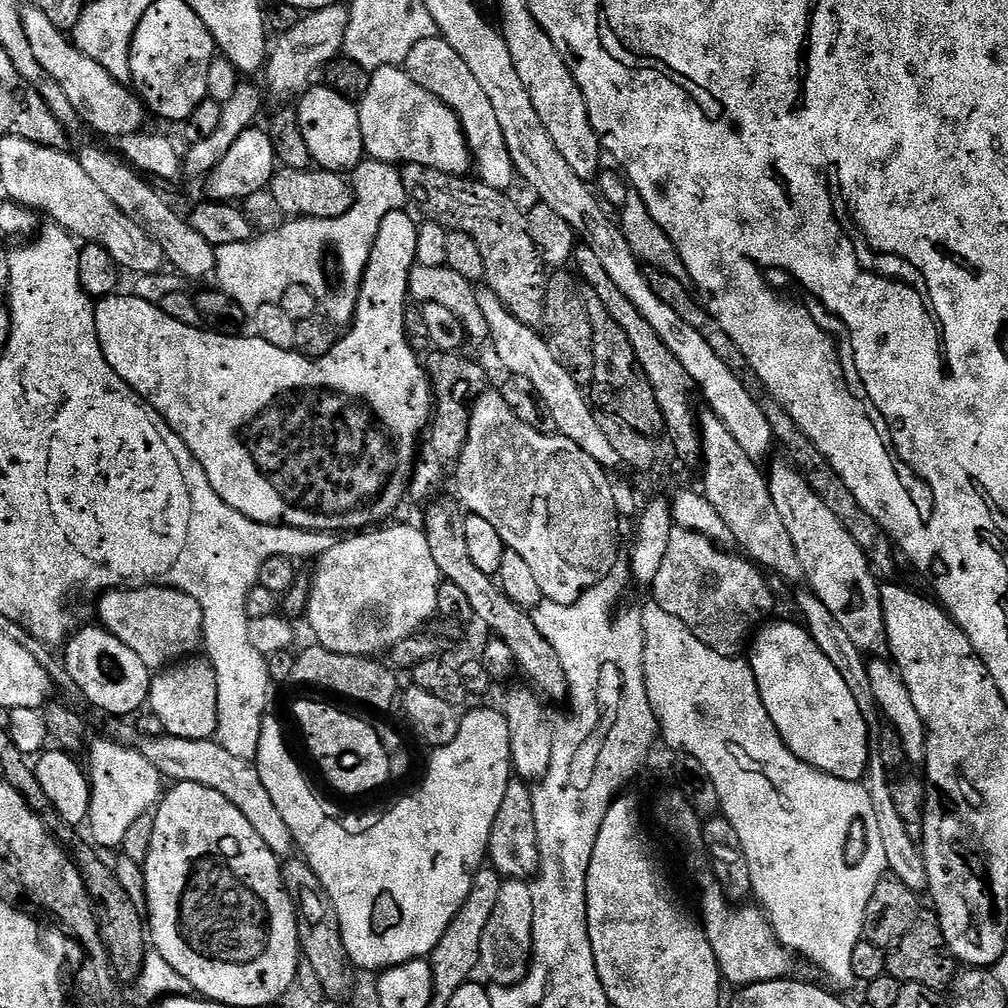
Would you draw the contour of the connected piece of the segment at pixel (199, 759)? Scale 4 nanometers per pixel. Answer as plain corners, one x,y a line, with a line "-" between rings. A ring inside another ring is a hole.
152,734
138,744
138,749
160,771
160,775
169,781
194,782
198,786
218,790
226,802
234,802
234,806
246,814
250,826
254,826
254,831
261,836
262,842
266,842
266,846
270,846
275,856
288,858
293,855
290,826
286,826
282,814
278,814
278,806
274,806
274,798
270,798
266,786
262,786
262,778
253,761
234,758
234,754
227,752
215,739
191,740
167,734

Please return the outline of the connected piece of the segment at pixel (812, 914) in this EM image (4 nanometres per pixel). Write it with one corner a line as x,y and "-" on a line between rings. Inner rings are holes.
654,602
643,605
640,621
644,631
644,681
646,682
646,694
650,698
650,706
654,710
656,720
660,723
659,735
669,744
676,748
677,753
693,755
698,758
698,762
706,768
710,780
714,782
714,787
718,792
722,814
732,823
734,830
738,830
738,838
742,842
742,850
746,854
746,862
750,862
750,882
752,883
752,896
755,903
762,909
767,921
772,925
772,934
780,941
780,947
789,953
797,952
800,956
805,956
814,967
825,972
836,984
853,983
856,980
854,970
850,966
850,958
854,954
854,946
864,939
864,915
866,906
870,903
870,894
874,894
874,886
884,879
888,872
886,862
886,850
882,846
882,834
878,834
874,818
874,802
870,798
867,787
860,782
846,782
842,778
834,778
806,762
802,762
786,746
786,742
778,734
774,722
770,722
770,714
766,714
766,706
762,702
762,694
758,694
758,682
754,678
752,665
744,658
733,658
723,656
710,646
698,642
694,638
692,631
681,622
674,614
666,614
662,606
-
861,820
868,824
868,829
864,832
864,856
856,860
856,864
848,861
848,839
852,836
852,827

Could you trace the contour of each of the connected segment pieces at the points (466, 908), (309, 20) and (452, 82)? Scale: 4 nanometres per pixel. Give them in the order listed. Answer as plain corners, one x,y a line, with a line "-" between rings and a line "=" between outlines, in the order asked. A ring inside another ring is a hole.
482,866
476,871
470,894
466,902
458,910
458,914
450,922
446,934
432,951
430,963
432,965
432,987
437,1001
446,1002
464,984
473,979
472,971
477,971
480,962
480,947
482,946
482,930
486,930
486,922
490,914
494,914
494,902
498,902
498,890
502,877
495,868
=
338,2
334,6
330,6
329,8
317,8
315,10
309,11
307,14
301,15
300,21
298,21
297,25
294,26
292,30
286,30
285,32
279,33
275,37
274,43
270,48
270,55
266,61
266,73
268,72
268,92
273,96
276,100
284,100
280,102
288,102
288,100
293,96
293,98
299,97
301,93
305,91
309,87
308,85
308,77
314,70
321,70
325,66
332,63
333,60
337,59
341,55
344,39
346,38
346,26
348,25
348,8
343,5
343,3
=
439,34
430,38
422,38
422,42
418,42
418,46
414,46
414,50
410,50
402,67
405,72
410,74
410,78
414,78
414,82
418,82
418,86
422,86
422,90
434,94
434,98
441,100
459,118
464,137
468,139
468,151
472,154
474,172
477,172
475,175
478,177
479,183
499,192
508,192
511,189
512,180
517,179
517,174
514,162
510,158
510,150
506,146
506,138
502,134
502,125
499,124
498,117
494,114
494,106
490,106
490,98
486,98
482,85
475,80
470,66
466,66
466,62
462,62
462,57
454,51
454,46
450,46
450,42
446,42
444,37

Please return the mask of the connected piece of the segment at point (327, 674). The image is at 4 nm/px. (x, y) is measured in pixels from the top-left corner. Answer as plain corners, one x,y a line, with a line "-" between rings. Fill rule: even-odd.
319,646
311,647
296,656
294,674
291,678
293,685
309,684
312,688
325,688
328,692
337,692
348,700
361,700
362,703
377,708
380,714
384,714
395,700
397,703
402,684
396,681
397,673
387,663
367,656
334,654

